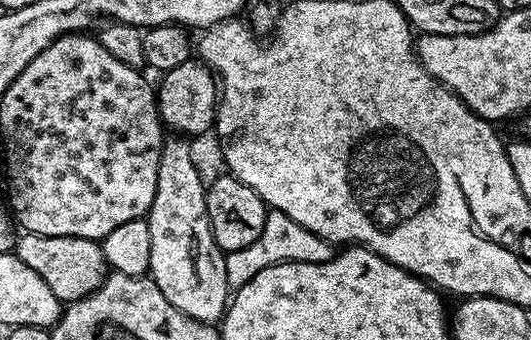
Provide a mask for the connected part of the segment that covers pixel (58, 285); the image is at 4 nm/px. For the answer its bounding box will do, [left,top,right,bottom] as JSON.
[16,233,108,304]

